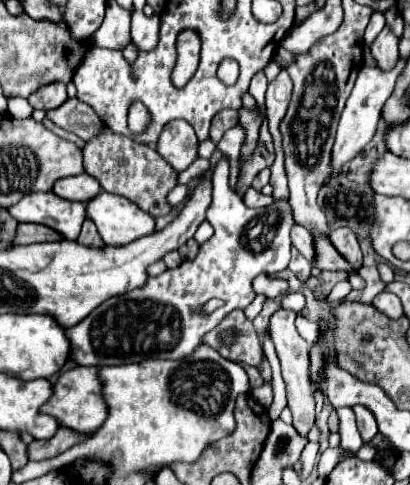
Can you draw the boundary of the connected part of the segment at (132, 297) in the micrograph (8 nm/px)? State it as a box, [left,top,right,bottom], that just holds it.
[66,160,294,366]

